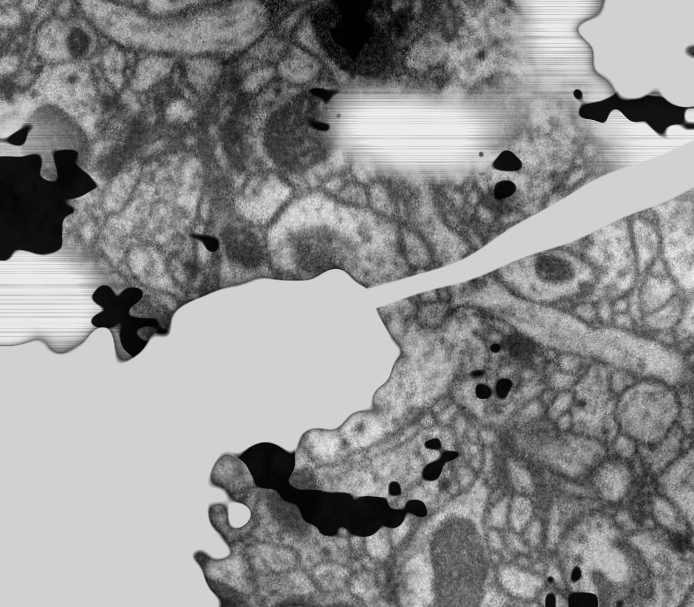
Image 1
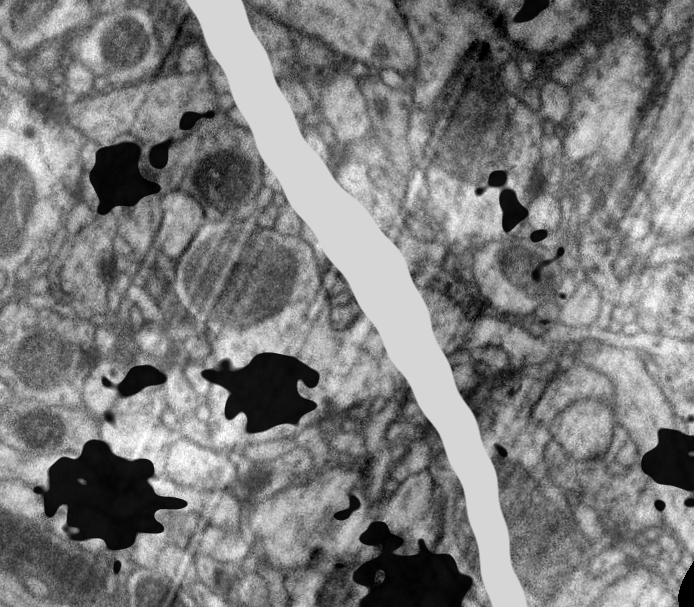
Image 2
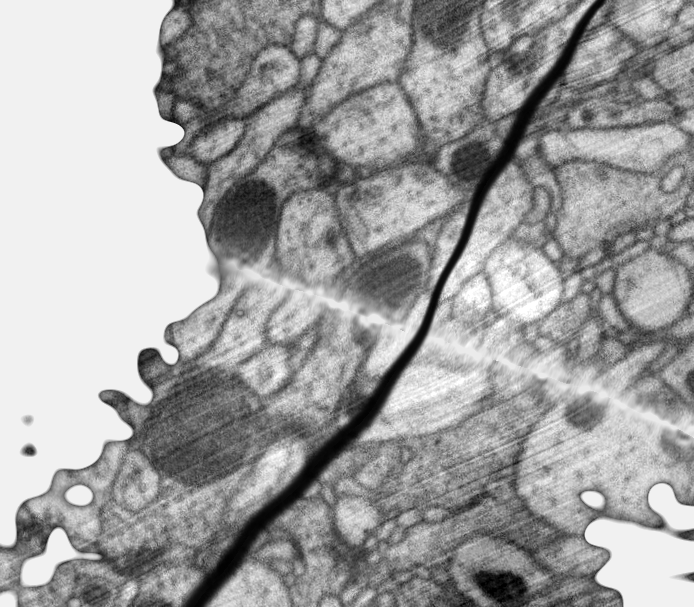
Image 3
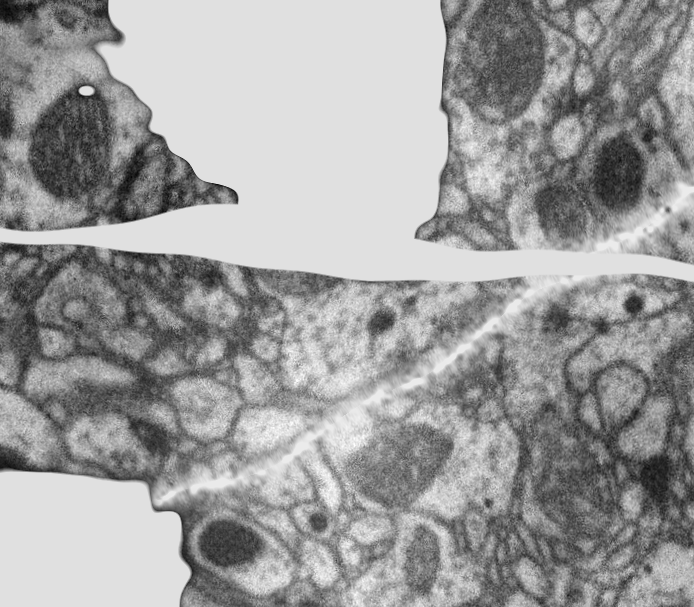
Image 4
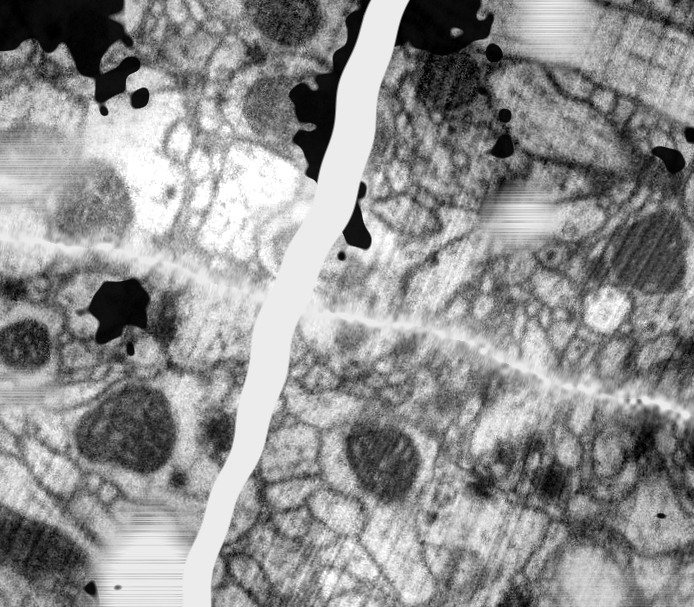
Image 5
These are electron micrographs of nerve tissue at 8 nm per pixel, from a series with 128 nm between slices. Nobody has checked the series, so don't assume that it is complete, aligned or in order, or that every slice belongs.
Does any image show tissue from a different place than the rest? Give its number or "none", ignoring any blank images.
3

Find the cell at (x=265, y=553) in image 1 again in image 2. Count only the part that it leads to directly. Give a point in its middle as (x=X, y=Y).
(x=179, y=564)

